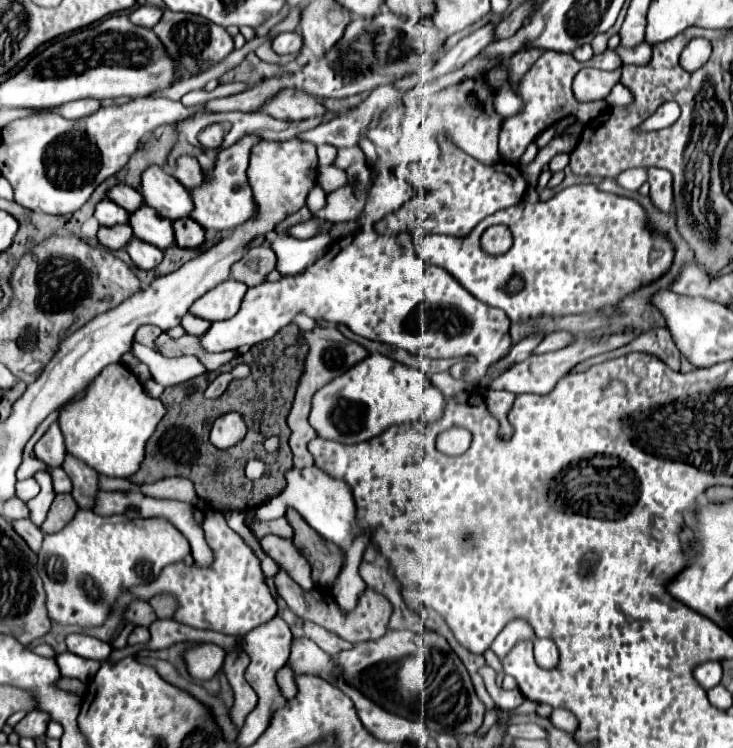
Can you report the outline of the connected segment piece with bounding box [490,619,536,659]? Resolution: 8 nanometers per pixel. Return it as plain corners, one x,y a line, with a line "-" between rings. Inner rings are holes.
514,619
502,629
502,633
494,639
490,649
498,655
498,659
504,659
516,643
534,641
534,639
536,639
536,635
532,631
532,625
528,625
526,619

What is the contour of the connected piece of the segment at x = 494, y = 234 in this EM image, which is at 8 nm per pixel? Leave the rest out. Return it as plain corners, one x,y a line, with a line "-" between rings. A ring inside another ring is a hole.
492,225
484,231
480,245
482,245
482,251
488,255
490,253
502,255
504,251
508,251
512,247
512,233
506,225

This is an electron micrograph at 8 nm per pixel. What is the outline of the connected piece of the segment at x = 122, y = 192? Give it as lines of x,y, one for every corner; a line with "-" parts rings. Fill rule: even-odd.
116,185
116,187
112,187
108,191
108,197
114,203
118,203
120,207
124,207
128,213
132,213
132,211
136,211
136,209
140,209
144,205
142,193
136,191
136,189
132,189
132,187
128,187
128,185

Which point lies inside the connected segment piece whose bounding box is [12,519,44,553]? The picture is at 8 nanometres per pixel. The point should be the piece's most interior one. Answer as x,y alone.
32,535

